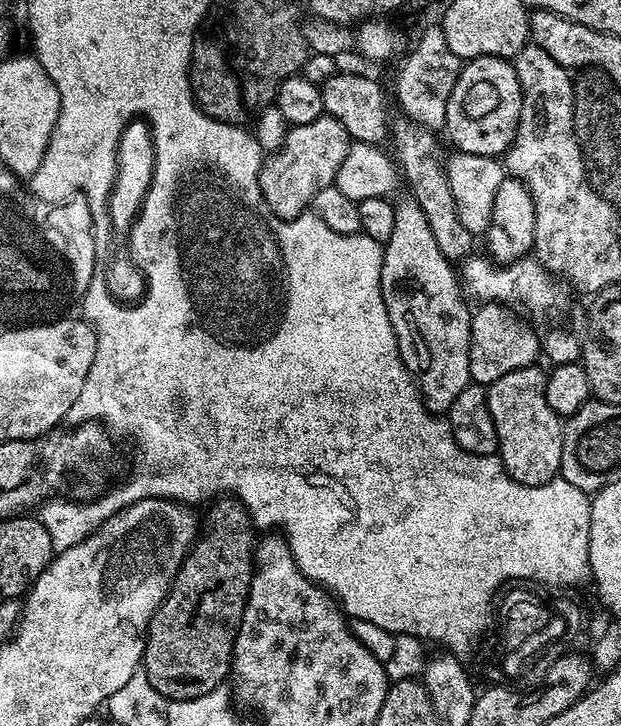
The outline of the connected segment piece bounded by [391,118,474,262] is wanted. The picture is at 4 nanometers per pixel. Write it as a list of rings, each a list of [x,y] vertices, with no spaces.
[[[401,119],[401,124],[392,128],[392,148],[394,159],[402,173],[406,188],[410,191],[411,199],[422,206],[422,214],[426,214],[426,222],[430,222],[430,231],[434,233],[434,242],[438,242],[438,250],[448,260],[463,262],[473,255],[474,237],[466,226],[462,226],[462,218],[458,216],[458,206],[454,202],[454,194],[450,190],[448,170],[445,161],[440,160],[440,140],[431,128],[423,128],[413,120]]]

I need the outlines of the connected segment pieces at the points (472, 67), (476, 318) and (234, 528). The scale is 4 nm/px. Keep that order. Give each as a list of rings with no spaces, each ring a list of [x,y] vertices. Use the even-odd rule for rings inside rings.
[[[479,56],[461,67],[458,82],[450,90],[450,102],[446,102],[443,131],[452,139],[453,149],[500,158],[516,138],[521,110],[522,90],[515,63],[497,56]]]
[[[500,302],[483,303],[473,311],[470,334],[471,383],[487,386],[510,374],[510,370],[530,368],[537,363],[536,355],[539,357],[542,352],[541,337],[523,328],[519,318],[511,311],[515,312]]]
[[[235,498],[217,499],[212,506],[213,508],[202,516],[203,531],[199,533],[196,543],[188,551],[188,557],[182,562],[172,583],[172,589],[168,591],[168,597],[152,615],[144,642],[142,670],[150,678],[150,686],[154,686],[154,690],[158,690],[158,694],[162,694],[169,702],[210,694],[210,690],[221,687],[225,683],[224,679],[229,679],[234,642],[252,585],[254,549],[258,536],[248,509]]]

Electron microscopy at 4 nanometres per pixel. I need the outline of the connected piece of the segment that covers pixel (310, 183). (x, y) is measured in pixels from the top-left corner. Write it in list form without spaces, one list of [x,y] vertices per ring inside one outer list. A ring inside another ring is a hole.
[[[327,114],[319,116],[314,122],[289,127],[282,150],[269,155],[260,167],[260,185],[264,200],[273,214],[281,216],[283,220],[294,220],[305,215],[314,194],[335,185],[338,170],[346,162],[349,143],[346,126]]]

